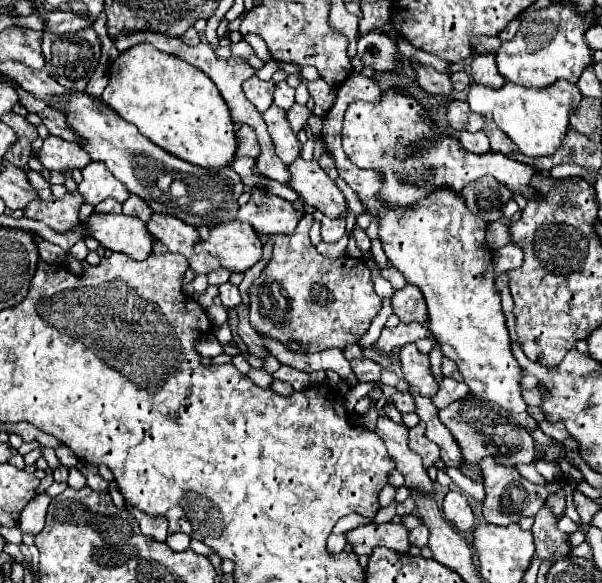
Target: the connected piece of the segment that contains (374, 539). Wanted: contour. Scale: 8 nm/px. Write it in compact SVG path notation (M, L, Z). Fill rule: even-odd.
M368 522L354 530L348 530L344 538L356 554L372 554L374 546L386 546L400 554L406 554L410 548L408 530L404 528L404 524L394 524L394 522L388 524Z

